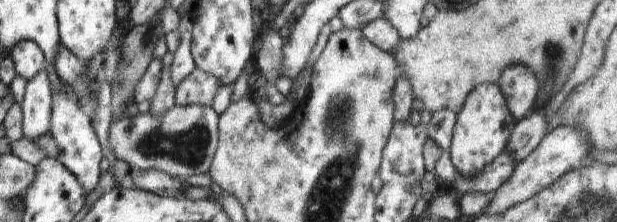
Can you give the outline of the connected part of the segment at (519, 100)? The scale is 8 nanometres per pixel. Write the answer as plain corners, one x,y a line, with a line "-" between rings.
522,64
511,65
501,73
498,85
516,121
532,111
538,95
538,81
532,69

